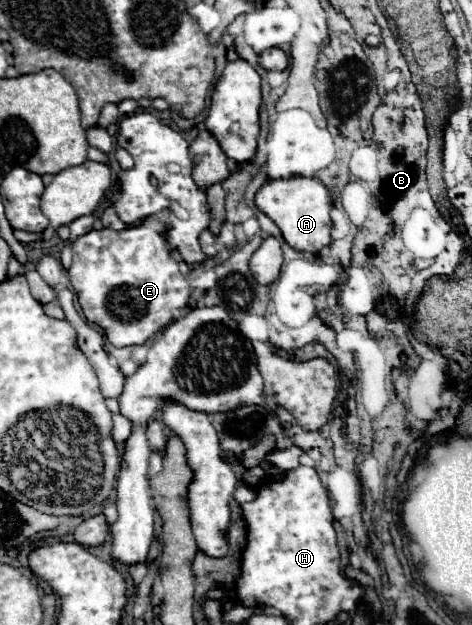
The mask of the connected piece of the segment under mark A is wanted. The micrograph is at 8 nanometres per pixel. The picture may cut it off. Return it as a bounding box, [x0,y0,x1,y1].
[255,176,331,254]

